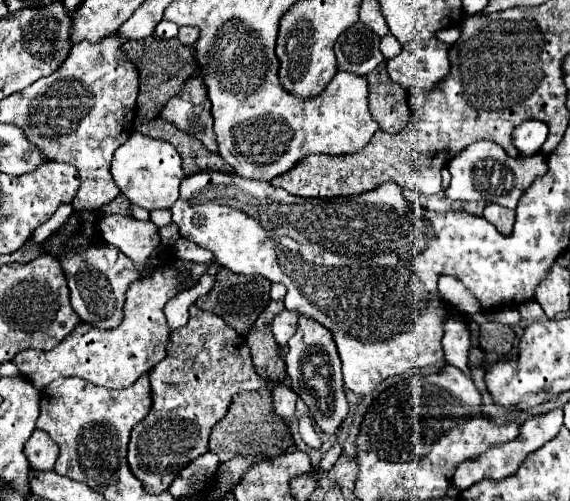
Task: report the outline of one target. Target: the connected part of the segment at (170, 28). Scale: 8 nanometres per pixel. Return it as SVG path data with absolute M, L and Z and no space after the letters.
M162 20L162 22L160 22L158 26L156 26L154 34L156 34L158 38L174 38L174 36L178 34L178 26L176 26L174 22L168 22L168 20Z

